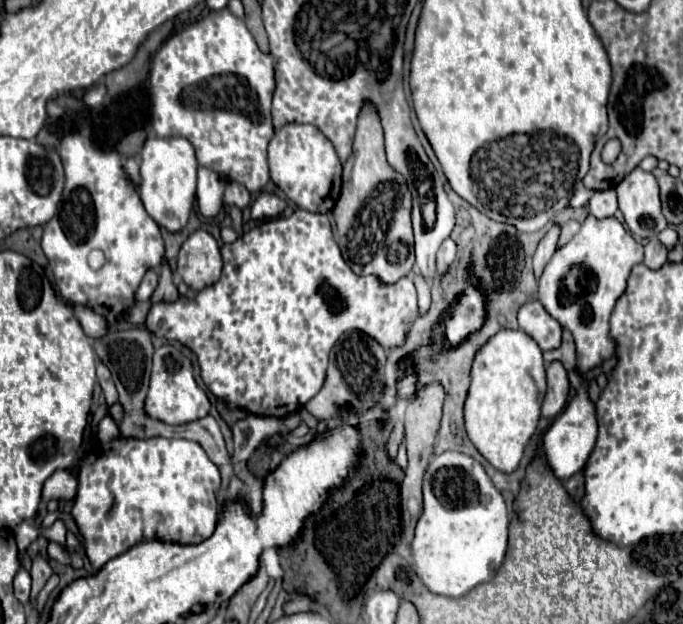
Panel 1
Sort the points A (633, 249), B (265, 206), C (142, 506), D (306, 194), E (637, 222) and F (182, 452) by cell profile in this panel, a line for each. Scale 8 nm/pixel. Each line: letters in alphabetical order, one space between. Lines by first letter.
A
B
C F
D
E

